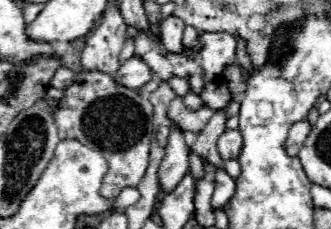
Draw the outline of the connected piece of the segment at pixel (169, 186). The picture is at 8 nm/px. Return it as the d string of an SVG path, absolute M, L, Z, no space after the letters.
M172 124L166 154L158 168L158 186L162 192L172 192L176 184L184 178L184 174L188 172L188 154L190 148L184 142L182 130L176 124Z

